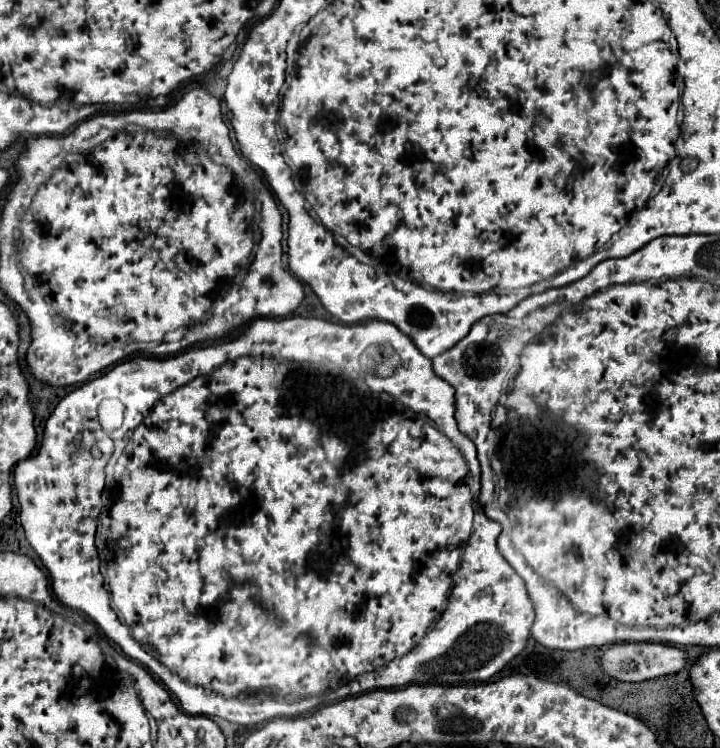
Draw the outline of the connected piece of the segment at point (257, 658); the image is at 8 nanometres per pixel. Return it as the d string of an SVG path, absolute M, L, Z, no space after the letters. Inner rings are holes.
M293 315L293 316L291 316L291 317L285 317L285 318L281 318L281 319L273 319L273 318L257 318L257 320L253 320L253 322L251 322L251 324L249 324L249 326L245 326L245 328L243 328L243 330L241 330L241 332L239 332L239 334L237 334L237 336L233 336L233 338L231 338L231 340L227 340L227 342L219 342L219 344L209 344L209 346L201 346L201 348L187 348L187 350L185 350L185 352L179 352L179 354L175 354L175 356L167 356L167 358L145 358L145 356L137 356L137 358L131 358L131 360L125 360L125 362L121 362L121 364L117 364L117 366L113 366L113 368L111 368L111 370L109 370L109 372L107 372L107 374L103 374L103 376L99 376L99 378L95 378L95 380L91 380L91 382L87 382L87 384L83 384L83 386L79 386L79 388L77 388L77 390L73 390L73 392L71 392L71 394L69 394L69 396L65 396L65 398L63 398L63 400L61 400L61 402L59 402L59 404L57 404L57 408L55 408L55 410L53 410L53 414L51 414L51 416L49 416L49 420L47 420L47 424L45 424L45 434L43 434L43 442L41 442L41 448L39 448L39 450L37 450L37 454L35 454L35 456L31 456L31 458L27 458L27 459L25 459L25 460L21 460L21 462L19 462L19 464L17 464L17 466L15 466L15 472L13 472L13 480L15 480L15 488L17 488L17 496L19 496L19 504L21 504L21 524L23 524L23 528L25 528L25 538L27 538L27 542L29 542L29 544L31 544L31 546L33 546L33 548L35 548L35 552L37 552L37 554L39 554L39 558L41 558L41 562L43 562L43 566L45 566L45 568L47 568L47 572L49 572L49 578L51 578L51 588L53 588L53 594L55 594L55 596L57 596L57 600L59 600L59 602L61 602L61 604L65 604L65 606L69 606L69 608L75 608L75 610L77 610L77 611L80 611L80 612L82 612L82 613L84 613L84 614L85 614L85 615L87 615L87 617L88 617L88 619L90 619L90 620L91 620L91 621L92 621L92 622L94 622L94 623L95 623L95 624L97 624L97 626L98 626L98 628L100 628L100 630L101 630L101 632L102 632L102 633L103 633L103 634L105 634L105 637L107 637L107 638L108 638L108 639L109 639L109 640L110 640L110 641L111 641L111 640L112 640L112 642L114 642L114 643L115 643L115 644L117 644L117 646L119 646L119 647L120 647L120 648L121 648L121 650L123 650L123 652L125 652L125 654L127 654L127 656L129 656L129 658L131 658L131 660L137 660L137 662L141 662L141 664L143 664L143 666L147 666L147 668L149 668L149 670L151 670L151 672L153 672L153 674L155 674L155 676L157 676L157 678L159 678L159 680L161 680L161 682L163 682L163 684L165 684L165 686L167 686L167 688L169 688L169 690L171 690L171 692L173 692L173 694L175 694L175 696L177 696L177 700L179 700L179 702L181 702L181 706L183 706L183 710L185 710L185 712L187 712L187 714L205 714L205 716L219 716L219 718L225 718L225 720L229 720L229 722L235 722L235 724L241 724L241 726L255 726L255 724L259 724L259 722L263 722L263 720L273 720L273 718L297 718L297 716L303 716L303 714L307 714L307 712L313 712L313 710L315 710L315 708L317 708L317 706L319 706L319 704L325 704L325 696L321 696L321 694L323 694L323 692L329 692L329 690L331 690L331 688L339 688L339 684L343 684L343 682L347 682L347 680L351 680L351 682L347 682L347 684L343 684L343 698L347 698L347 696L357 696L357 694L363 694L363 692L369 692L369 690L377 690L377 688L397 688L397 686L409 686L409 684L467 684L467 682L485 682L485 680L489 680L489 678L491 678L491 676L493 676L493 674L497 674L497 672L499 672L499 670L503 670L503 666L505 666L505 664L507 664L507 662L511 662L511 660L513 660L513 658L515 658L515 656L517 656L517 654L521 654L521 652L523 652L523 650L525 650L525 646L527 646L527 640L529 640L529 638L531 638L531 626L533 626L533 620L535 620L535 610L533 610L533 604L531 604L531 598L529 598L529 594L527 594L527 590L525 590L525 584L523 584L523 580L521 580L521 578L519 578L519 576L517 576L517 574L515 574L515 570L513 570L513 568L511 568L511 566L509 566L509 562L507 562L507 560L505 560L505 558L503 558L503 556L501 556L501 552L499 552L499 548L497 548L497 536L499 536L499 532L501 532L501 524L497 524L497 522L493 522L493 520L489 520L489 518L487 518L487 516L485 516L485 514L483 514L483 510L481 510L481 508L475 508L475 528L473 528L473 534L471 534L471 524L473 524L473 496L471 496L471 490L469 490L469 486L467 486L467 484L465 484L465 476L467 476L467 464L469 464L469 472L471 472L471 474L481 474L481 470L479 470L479 460L477 460L477 452L475 452L475 444L473 444L473 442L471 442L471 440L469 440L469 438L467 438L467 436L465 436L465 434L463 434L463 432L461 432L461 430L459 430L459 426L457 426L457 420L455 420L455 400L453 400L453 398L455 398L455 388L453 388L453 386L451 386L451 384L447 384L447 382L445 382L445 380L443 380L443 378L439 378L439 376L437 376L437 374L435 374L435 372L433 372L433 366L431 366L431 360L429 360L429 358L427 358L427 356L423 356L423 354L421 354L421 352L419 352L419 350L417 350L417 348L415 348L415 344L413 344L413 340L411 340L411 338L407 338L407 336L405 336L405 334L401 334L401 332L399 332L399 330L397 330L397 328L395 328L395 326L393 326L393 324L387 324L387 322L379 322L379 320L367 320L367 322L361 322L361 324L353 324L353 326L345 326L345 324L335 324L335 322L329 322L329 320L323 320L323 318L311 318L311 317L304 317L304 316L301 316L301 315ZM297 362L315 362L315 364L323 364L323 362L331 362L331 364L335 364L335 366L339 366L339 368L343 368L343 372L347 372L347 374L353 374L353 376L359 376L359 378L363 378L363 380L365 380L365 384L367 384L367 386L369 386L369 388L371 388L371 390L375 390L375 392L371 392L371 390L369 390L369 388L367 388L367 386L365 386L365 384L363 384L363 380L359 380L359 378L357 378L357 380L353 380L353 378L349 378L349 376L347 376L347 374L343 374L343 372L341 372L341 370L325 370L325 368L323 368L323 366L309 366L309 364L297 364ZM101 382L103 382L103 388L105 388L105 390L103 390L103 392L99 392L99 396L95 396L95 400L93 400L93 396L91 396L91 392L87 392L87 390L85 390L85 388L87 388L87 384L93 384L93 386L101 386ZM119 382L123 382L123 388L115 388L115 384L119 384ZM105 398L119 398L119 400L121 400L121 402L123 402L123 404L125 404L125 408L127 408L127 414L133 414L133 426L137 426L137 424L139 424L139 422L141 422L141 420L143 420L143 418L145 418L145 416L147 416L147 412L149 412L149 410L151 410L151 408L153 408L153 406L155 406L155 408L153 408L153 410L151 410L151 414L149 414L149 416L147 416L147 418L145 418L145 420L143 420L143 422L141 422L141 424L139 424L139 426L137 426L137 428L135 428L135 432L133 432L133 436L131 436L131 440L129 440L129 442L127 442L127 446L125 446L125 450L123 450L123 454L121 454L121 458L119 458L119 460L117 460L117 464L115 464L115 492L113 492L113 496L111 496L111 498L109 498L109 504L107 504L107 506L105 506L105 508L104 508L104 507L103 507L103 502L102 502L102 499L101 499L101 495L102 495L102 492L103 492L103 491L104 491L104 490L105 490L105 486L106 486L106 480L105 480L105 478L106 478L106 475L105 475L105 470L103 470L103 468L105 468L105 466L107 466L107 460L109 460L109 456L105 456L105 458L93 458L93 456L91 456L91 458L83 458L83 456L81 456L81 454L79 454L79 452L75 452L75 450L77 450L77 448L67 448L67 444L69 444L69 442L71 442L71 440L73 440L73 438L75 438L75 434L77 434L77 432L79 432L79 430L81 430L81 424L83 424L83 420L87 420L87 416L89 416L89 414L91 414L91 418L93 418L93 420L91 420L91 422L85 422L85 424L83 424L83 430L85 430L85 428L87 428L87 424L91 424L91 426L93 426L93 428L97 428L97 430L101 430L101 426L99 426L99 418L97 418L97 408L99 408L99 404L101 404L101 400L105 400ZM99 558L101 558L101 560L103 560L103 562L105 562L105 568L107 568L107 574L109 574L109 580L106 580L106 579L105 579L105 577L104 577L104 576L103 576L103 574L104 574L104 573L103 573L103 572L101 572L101 571L100 571L100 559L99 559Z

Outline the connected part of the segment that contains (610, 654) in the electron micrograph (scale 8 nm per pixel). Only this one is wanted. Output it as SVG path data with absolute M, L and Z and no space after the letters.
M627 642L627 644L617 644L611 646L603 658L601 658L601 666L603 670L617 678L617 680L625 680L625 682L643 682L643 680L651 680L651 678L659 678L671 672L679 672L687 662L687 654L675 646L665 646L659 642Z

